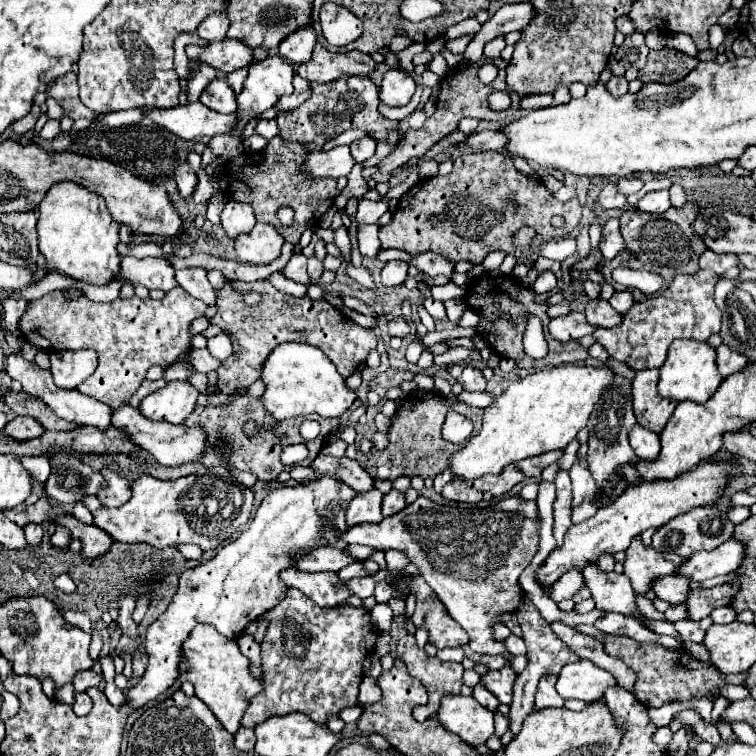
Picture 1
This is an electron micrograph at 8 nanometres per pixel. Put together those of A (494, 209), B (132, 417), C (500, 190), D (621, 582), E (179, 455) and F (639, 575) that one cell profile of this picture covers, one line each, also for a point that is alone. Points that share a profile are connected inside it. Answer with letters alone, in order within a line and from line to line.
A C
B E
D
F

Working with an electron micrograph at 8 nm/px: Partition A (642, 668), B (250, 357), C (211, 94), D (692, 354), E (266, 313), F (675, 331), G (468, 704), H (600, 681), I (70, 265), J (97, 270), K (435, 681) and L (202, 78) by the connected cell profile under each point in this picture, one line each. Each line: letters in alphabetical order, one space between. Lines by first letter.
A
B E
C
D
F
G
H
I J
K
L

